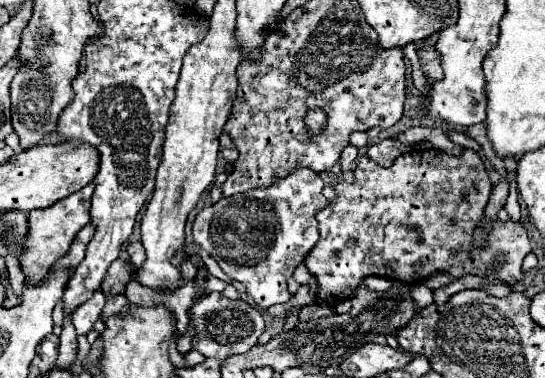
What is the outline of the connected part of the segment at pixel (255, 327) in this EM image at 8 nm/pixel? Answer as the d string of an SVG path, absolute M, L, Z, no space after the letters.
M216 291L208 293L206 297L202 297L200 301L196 301L192 305L192 319L194 319L194 327L198 331L194 349L206 357L216 357L216 359L226 359L234 353L250 351L258 343L258 337L262 335L262 331L266 327L264 315L260 313L260 309L252 307L250 303L246 303L242 299L230 301Z

